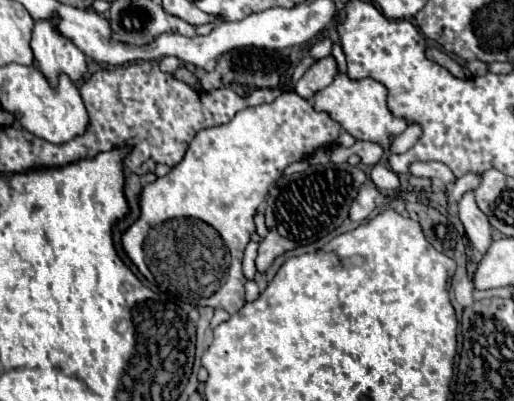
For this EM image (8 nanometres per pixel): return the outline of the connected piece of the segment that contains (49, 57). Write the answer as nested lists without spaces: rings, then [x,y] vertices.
[[[56,16],[34,22],[30,42],[34,60],[50,84],[58,84],[60,74],[68,74],[72,82],[78,82],[86,74],[86,56],[70,38],[58,32],[58,22]]]

